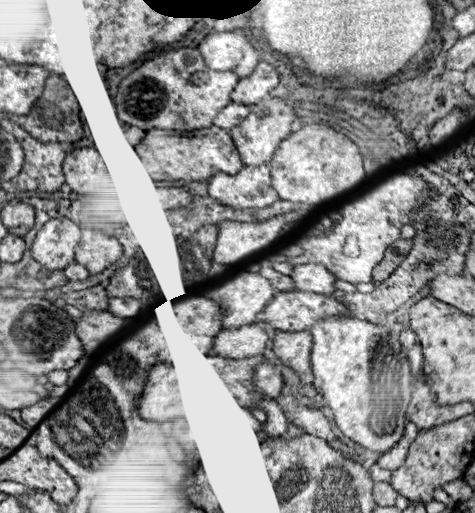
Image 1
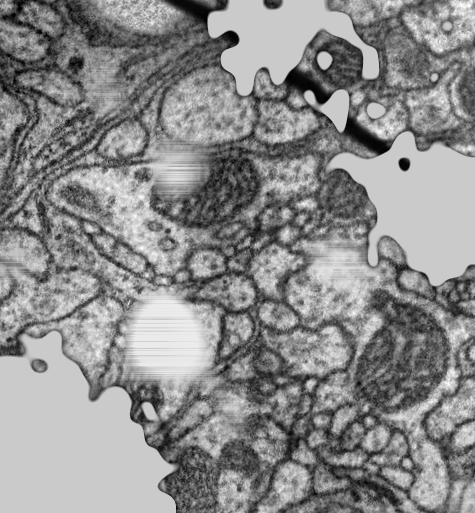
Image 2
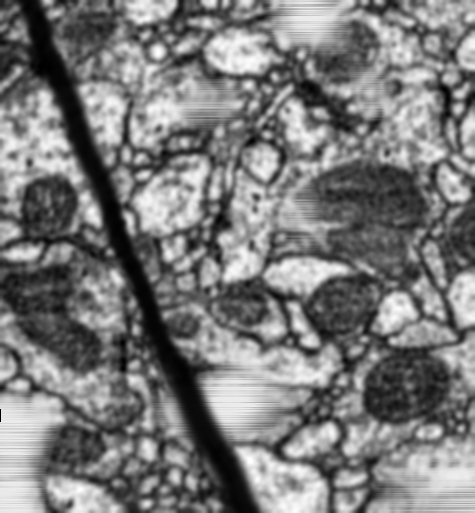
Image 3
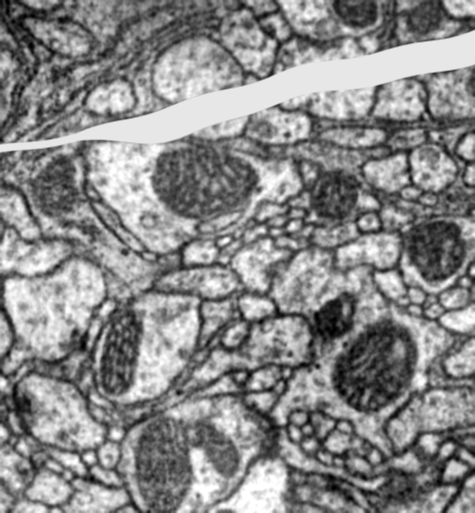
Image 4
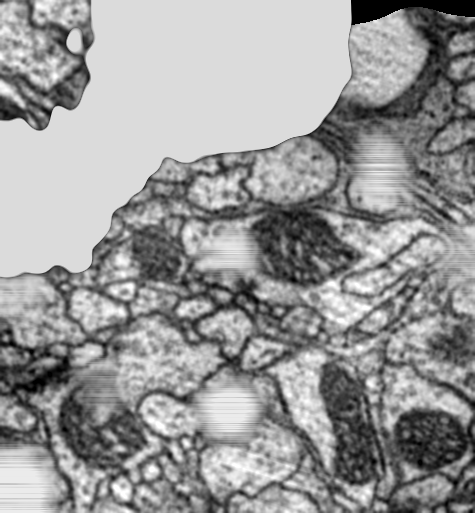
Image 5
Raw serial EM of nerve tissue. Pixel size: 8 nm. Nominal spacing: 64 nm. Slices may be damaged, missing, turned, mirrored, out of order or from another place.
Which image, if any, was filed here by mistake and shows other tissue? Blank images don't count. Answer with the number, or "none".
3

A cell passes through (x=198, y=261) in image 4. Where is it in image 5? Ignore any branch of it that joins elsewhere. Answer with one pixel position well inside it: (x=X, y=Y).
(x=301, y=321)

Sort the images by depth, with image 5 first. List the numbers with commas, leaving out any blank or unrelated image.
5, 2, 1, 4

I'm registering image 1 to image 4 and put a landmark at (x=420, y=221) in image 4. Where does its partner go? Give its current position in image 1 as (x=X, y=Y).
(x=62, y=305)

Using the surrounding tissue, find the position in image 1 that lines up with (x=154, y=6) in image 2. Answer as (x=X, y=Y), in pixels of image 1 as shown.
(x=363, y=53)

